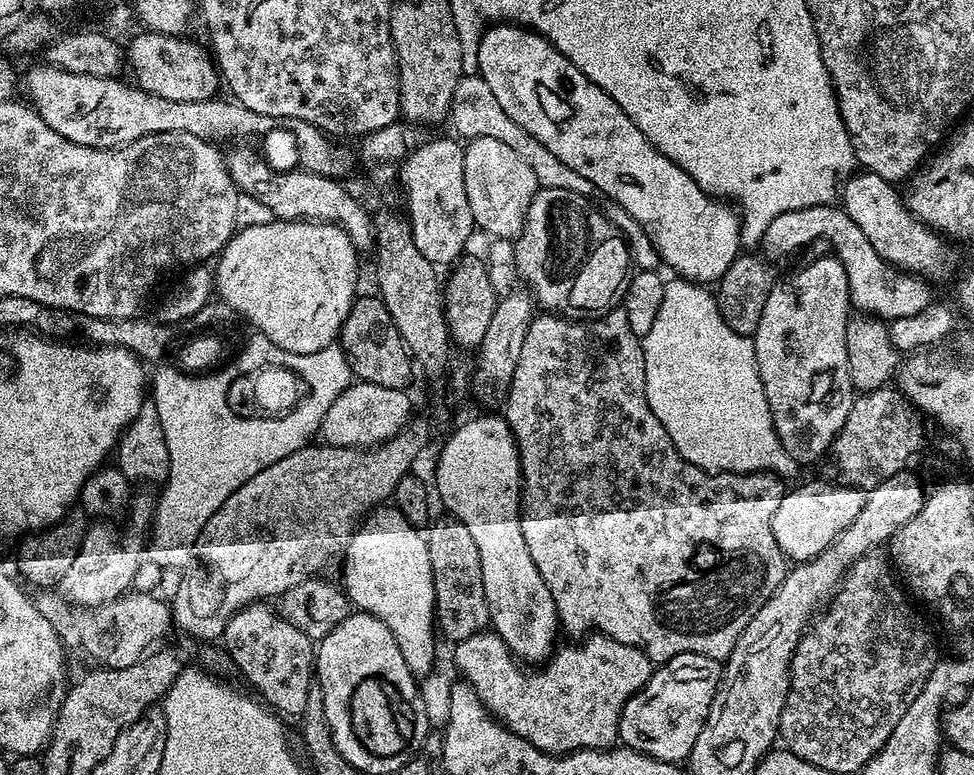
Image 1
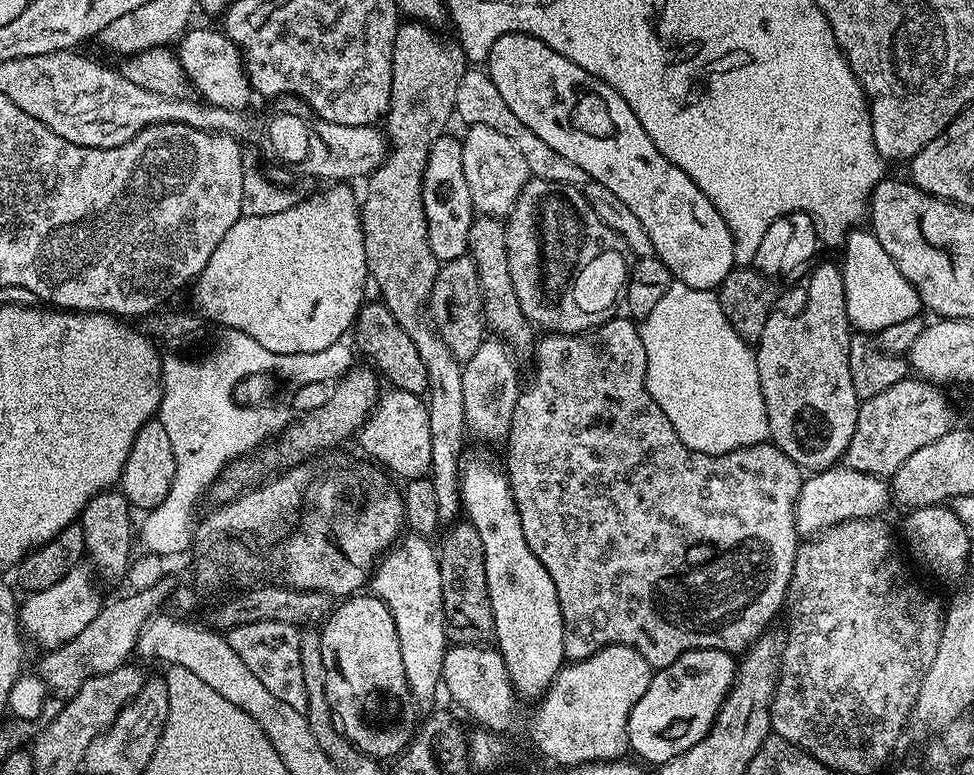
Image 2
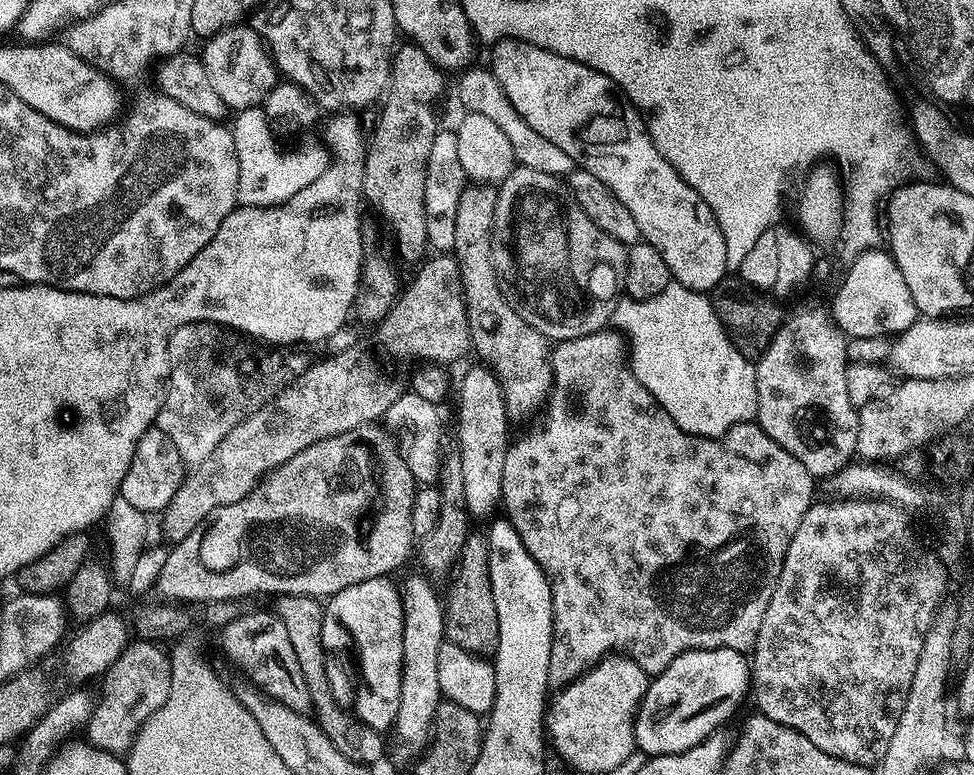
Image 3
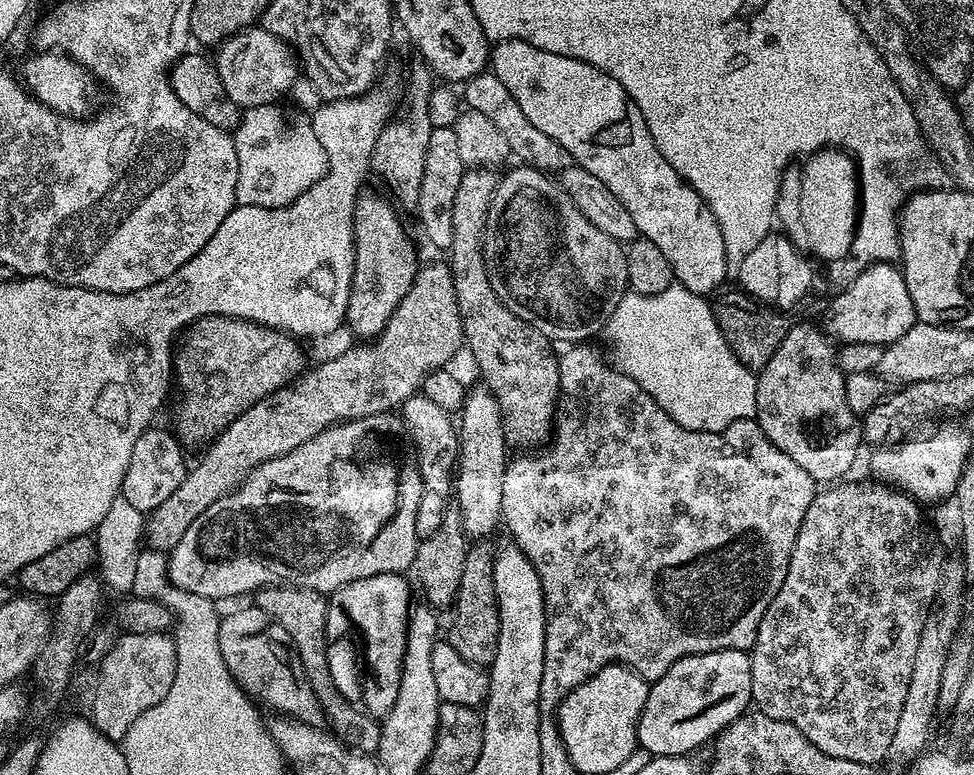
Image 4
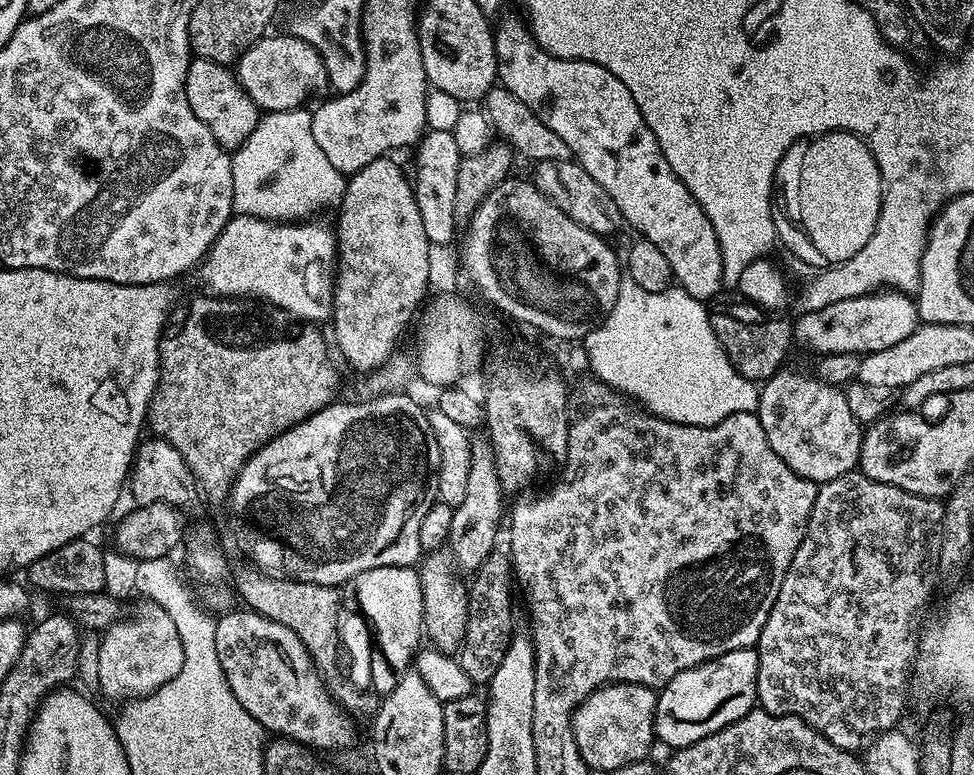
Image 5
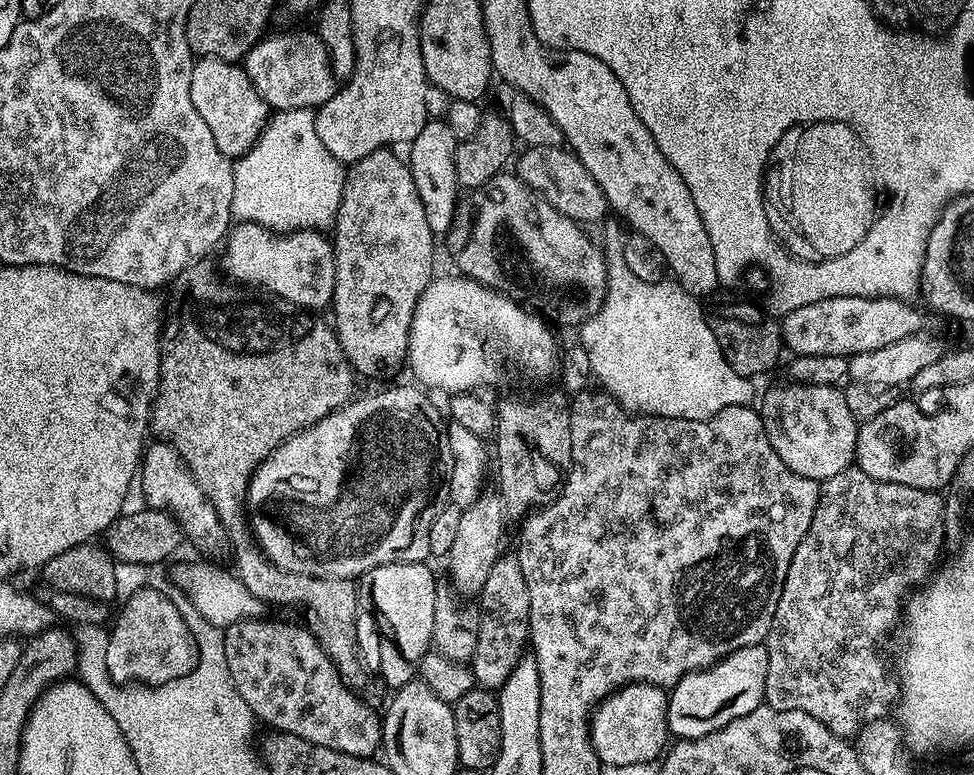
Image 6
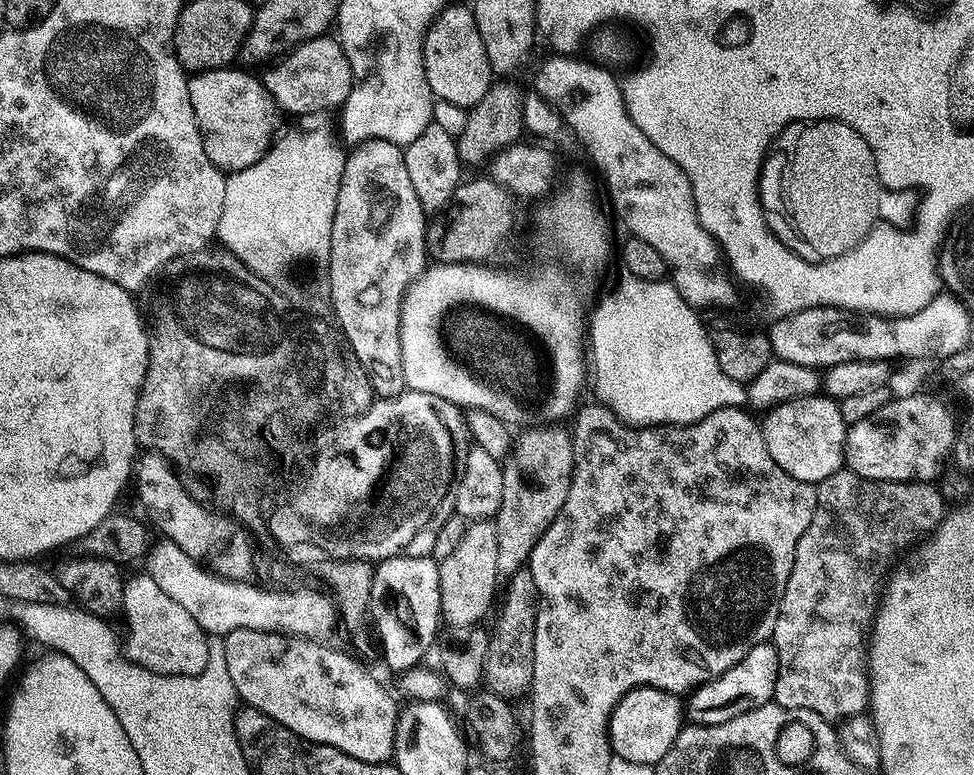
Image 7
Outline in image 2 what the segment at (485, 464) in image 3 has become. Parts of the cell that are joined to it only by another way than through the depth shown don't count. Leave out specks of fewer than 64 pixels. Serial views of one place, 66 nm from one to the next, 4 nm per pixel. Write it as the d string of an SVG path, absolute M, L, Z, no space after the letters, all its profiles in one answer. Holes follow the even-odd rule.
M486 338L462 364L462 402L464 426L480 440L496 440L507 435L514 414L514 406L522 391L516 377L516 364L508 353L509 345L500 338ZM496 339L496 340L492 340ZM504 344L505 345L504 345Z

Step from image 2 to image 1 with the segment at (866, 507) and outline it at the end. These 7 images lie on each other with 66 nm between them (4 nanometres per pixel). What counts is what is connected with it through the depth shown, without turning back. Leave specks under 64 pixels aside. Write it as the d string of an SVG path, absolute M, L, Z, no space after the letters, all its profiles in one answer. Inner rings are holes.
M810 482L784 496L774 518L774 532L779 548L789 559L805 562L822 554L865 508L868 496L861 487L841 485Z

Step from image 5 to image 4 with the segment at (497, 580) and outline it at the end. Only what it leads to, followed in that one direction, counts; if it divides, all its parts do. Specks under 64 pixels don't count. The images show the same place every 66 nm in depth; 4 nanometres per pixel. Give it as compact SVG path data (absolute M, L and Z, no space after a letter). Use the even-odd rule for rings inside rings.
M476 542L468 549L462 566L462 582L456 595L454 611L451 613L452 629L446 636L447 643L452 644L454 650L458 650L463 660L481 666L491 665L500 642L500 607L496 605L492 565L494 552L486 545L484 542Z

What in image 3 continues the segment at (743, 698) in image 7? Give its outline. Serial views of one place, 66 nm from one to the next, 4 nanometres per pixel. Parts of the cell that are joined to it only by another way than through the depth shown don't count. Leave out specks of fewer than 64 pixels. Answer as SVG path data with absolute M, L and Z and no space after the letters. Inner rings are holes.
M729 648L684 652L666 670L651 677L636 711L636 746L649 757L669 756L701 744L748 694L750 664L745 653Z

